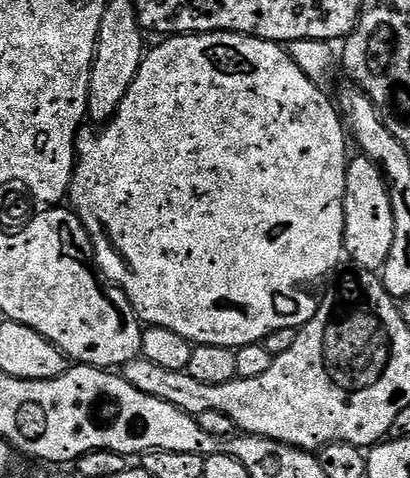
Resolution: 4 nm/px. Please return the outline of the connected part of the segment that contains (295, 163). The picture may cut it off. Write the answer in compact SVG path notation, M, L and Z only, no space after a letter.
M214 32L212 34L182 34L180 36L169 36L157 47L150 49L146 53L145 59L141 62L139 72L127 88L127 96L123 96L123 104L115 112L115 116L104 127L101 138L93 138L90 142L78 141L75 150L76 158L73 168L73 179L69 185L67 195L68 205L83 225L85 231L89 233L90 240L93 241L93 254L97 258L97 269L104 277L108 278L114 286L120 286L127 296L131 308L137 317L141 319L145 326L158 326L159 328L171 328L171 332L179 332L179 336L186 338L188 342L198 346L203 344L215 344L216 346L246 346L256 342L264 343L265 338L271 332L279 332L279 328L291 328L297 330L305 326L315 316L317 309L313 307L313 302L305 298L305 294L293 292L293 286L297 282L305 282L305 278L317 278L317 274L330 274L342 265L346 257L345 252L345 167L347 165L347 153L345 154L345 138L347 139L347 126L339 113L338 107L331 99L325 95L326 91L303 73L295 64L295 60L289 55L288 49L284 45L268 42L262 38L253 38L249 34L230 34L228 32Z

